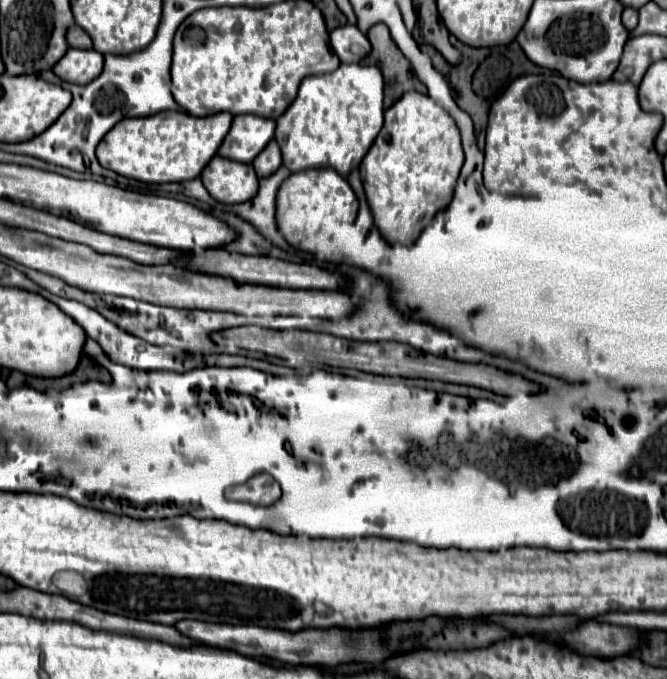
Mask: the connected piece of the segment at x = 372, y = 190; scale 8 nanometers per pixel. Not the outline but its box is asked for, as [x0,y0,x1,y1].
[360,91,460,245]

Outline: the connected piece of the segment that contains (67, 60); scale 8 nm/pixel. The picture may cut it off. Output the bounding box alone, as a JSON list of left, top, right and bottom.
[52,49,104,85]

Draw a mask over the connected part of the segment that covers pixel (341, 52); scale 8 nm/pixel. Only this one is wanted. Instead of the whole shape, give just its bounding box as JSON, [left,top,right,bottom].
[330,25,370,63]

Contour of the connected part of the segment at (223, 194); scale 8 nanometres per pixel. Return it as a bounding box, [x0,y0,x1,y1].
[200,155,258,205]

